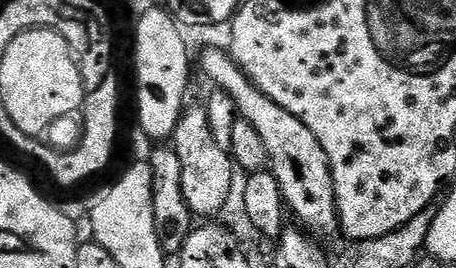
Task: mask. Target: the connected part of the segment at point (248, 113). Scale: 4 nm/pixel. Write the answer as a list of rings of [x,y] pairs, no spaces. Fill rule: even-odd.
[[[210,47],[203,53],[202,71],[214,82],[213,86],[217,88],[217,90],[228,93],[228,97],[236,105],[240,118],[244,121],[248,121],[249,124],[256,129],[256,133],[260,133],[260,138],[264,140],[264,149],[266,150],[269,170],[273,172],[276,181],[279,183],[279,188],[282,191],[282,202],[288,208],[289,214],[291,216],[294,214],[295,217],[299,219],[297,222],[301,224],[303,228],[308,229],[309,234],[315,237],[330,235],[333,231],[337,232],[339,230],[338,206],[336,205],[336,197],[334,196],[332,173],[328,165],[328,153],[324,153],[324,149],[320,146],[320,141],[316,141],[316,136],[312,134],[312,129],[308,129],[308,125],[304,125],[302,119],[292,117],[292,113],[288,113],[288,109],[280,109],[280,105],[276,105],[276,101],[269,99],[268,96],[235,65],[234,58],[223,50],[223,48],[221,51],[218,47]]]

